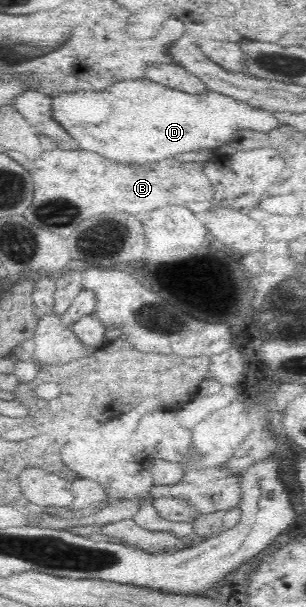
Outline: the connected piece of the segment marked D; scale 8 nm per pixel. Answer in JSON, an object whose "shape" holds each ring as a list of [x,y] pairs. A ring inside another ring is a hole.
{"shape":[[[146,78],[144,79],[126,79],[112,83],[109,88],[104,91],[64,91],[60,95],[52,97],[52,117],[60,123],[60,127],[66,129],[68,134],[72,135],[72,138],[76,140],[80,149],[84,149],[90,152],[98,153],[112,160],[112,162],[120,162],[120,164],[150,164],[150,162],[160,162],[164,158],[170,158],[170,156],[176,157],[194,157],[203,152],[215,152],[220,146],[230,142],[234,133],[240,129],[252,129],[258,132],[268,132],[273,128],[279,127],[281,123],[279,120],[270,113],[270,111],[254,108],[246,102],[238,101],[236,98],[226,96],[214,91],[208,91],[206,94],[188,94],[180,90],[173,90],[169,87],[157,84]]]}

